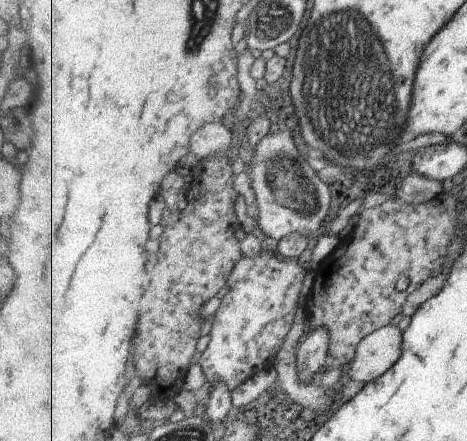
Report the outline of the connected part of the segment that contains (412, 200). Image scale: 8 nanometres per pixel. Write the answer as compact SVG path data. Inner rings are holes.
M412 172L397 188L397 198L404 204L422 204L446 193L446 186L427 176Z

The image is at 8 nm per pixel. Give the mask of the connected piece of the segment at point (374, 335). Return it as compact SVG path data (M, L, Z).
M384 325L366 336L358 346L351 378L371 383L392 370L402 358L403 333L398 325Z

